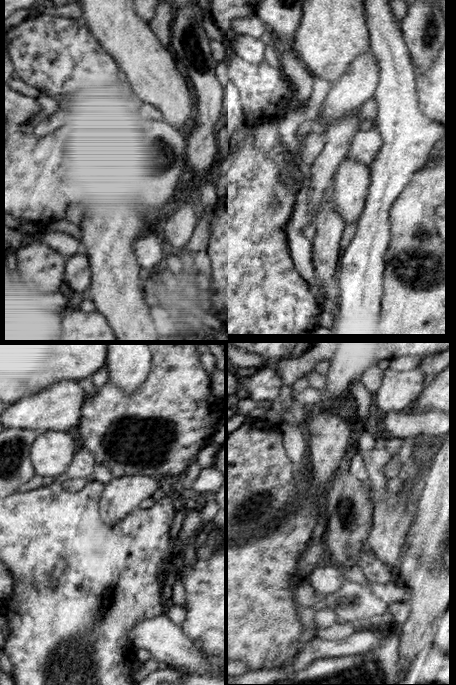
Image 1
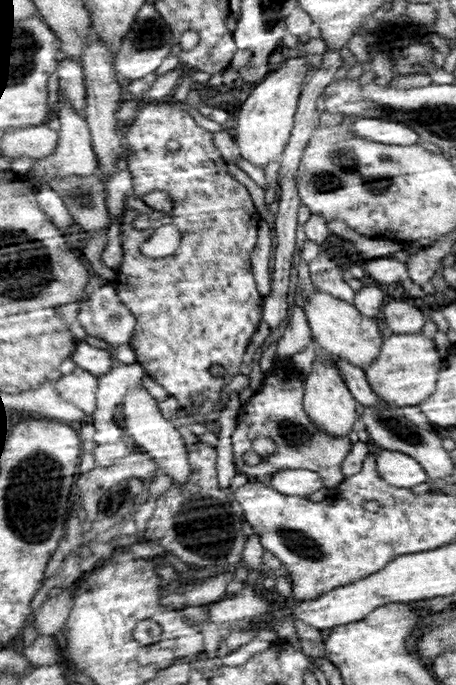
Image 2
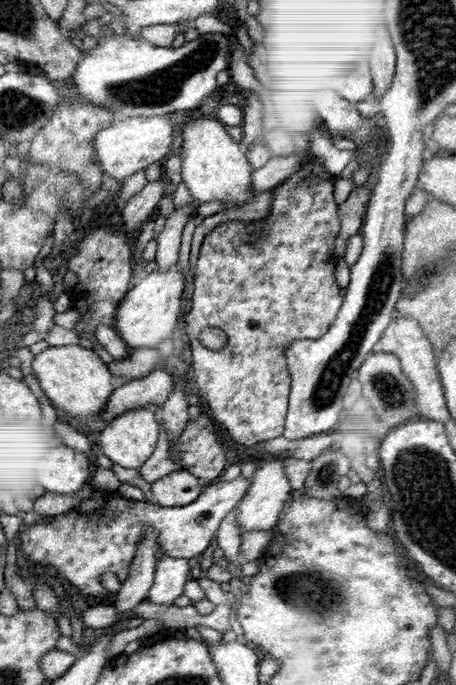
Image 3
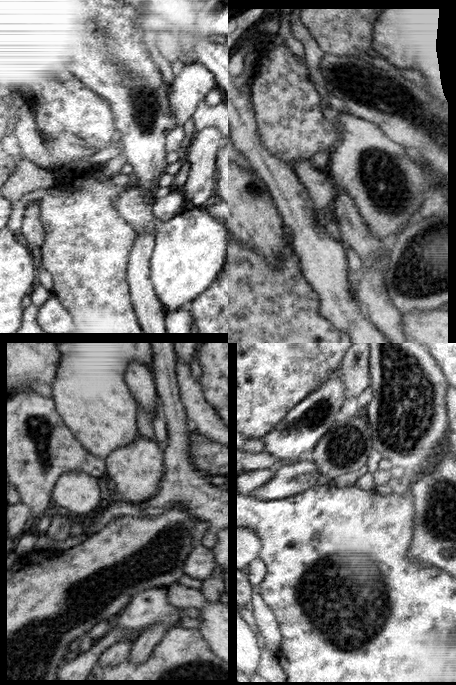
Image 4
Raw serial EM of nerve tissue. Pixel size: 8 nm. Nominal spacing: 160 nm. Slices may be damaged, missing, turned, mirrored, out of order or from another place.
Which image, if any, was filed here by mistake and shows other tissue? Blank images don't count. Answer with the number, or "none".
none

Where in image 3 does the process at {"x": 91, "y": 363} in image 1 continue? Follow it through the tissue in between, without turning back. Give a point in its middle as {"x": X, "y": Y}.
{"x": 147, "y": 313}

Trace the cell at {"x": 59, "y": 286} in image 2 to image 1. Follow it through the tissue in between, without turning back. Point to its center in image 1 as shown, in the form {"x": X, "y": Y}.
{"x": 423, "y": 302}

